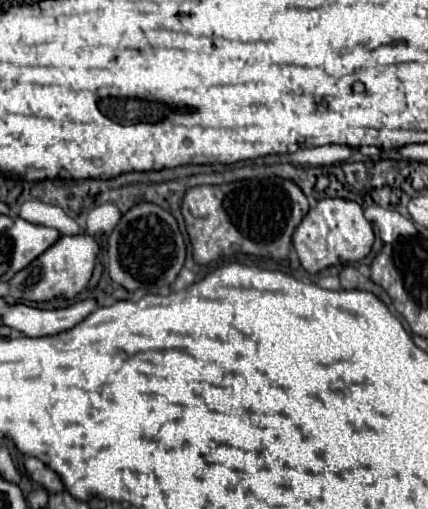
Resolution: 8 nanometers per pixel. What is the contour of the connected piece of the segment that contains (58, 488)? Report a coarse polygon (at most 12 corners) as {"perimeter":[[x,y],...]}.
{"perimeter":[[35,457],[25,469],[49,493],[65,491],[61,477]]}

